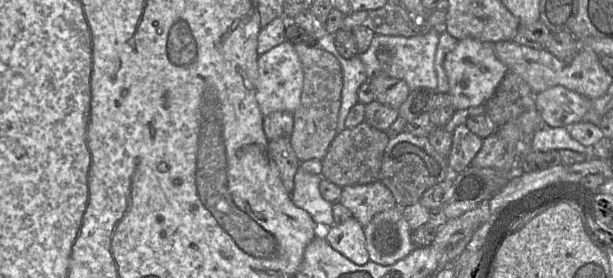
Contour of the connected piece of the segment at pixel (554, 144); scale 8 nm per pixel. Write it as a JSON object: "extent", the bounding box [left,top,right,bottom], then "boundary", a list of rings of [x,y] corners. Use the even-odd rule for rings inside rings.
{"extent":[532,126,591,154],"boundary":[[[545,126],[533,134],[532,149],[539,152],[566,149],[590,154],[591,148],[587,148],[575,140],[567,127]]]}

